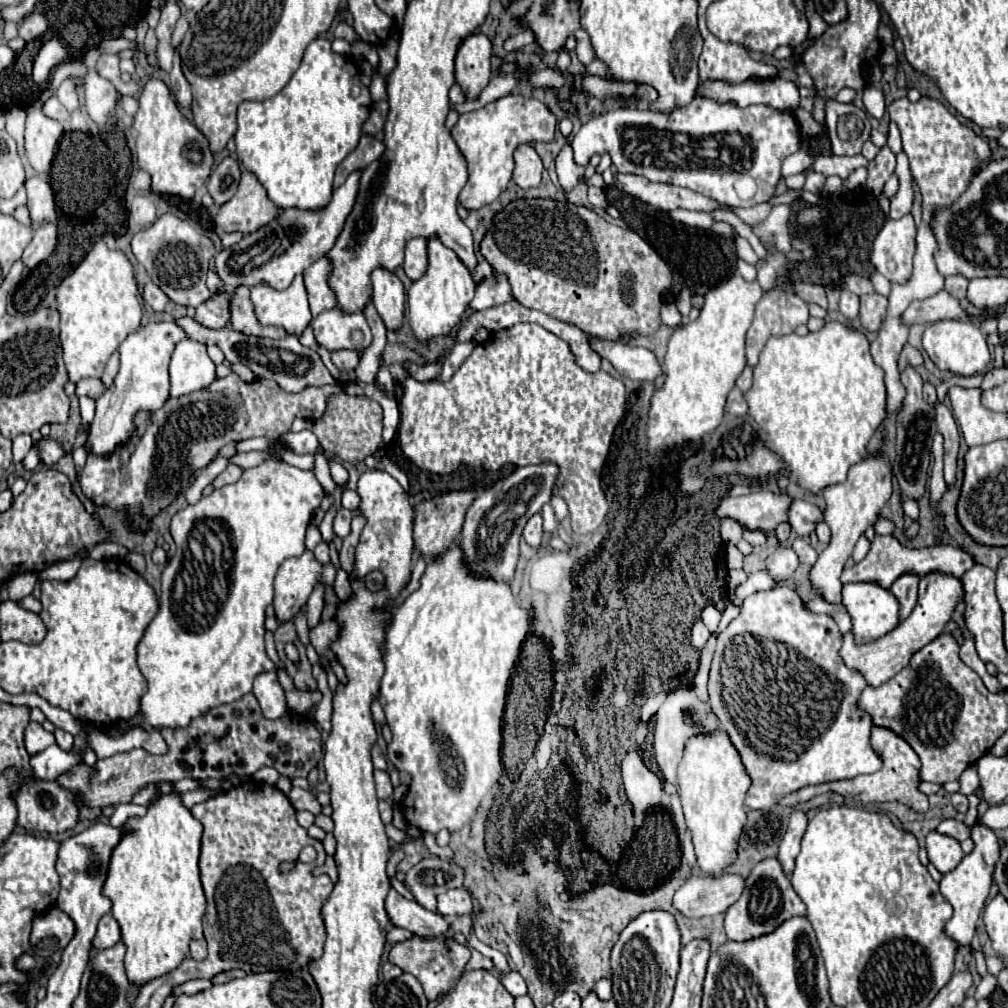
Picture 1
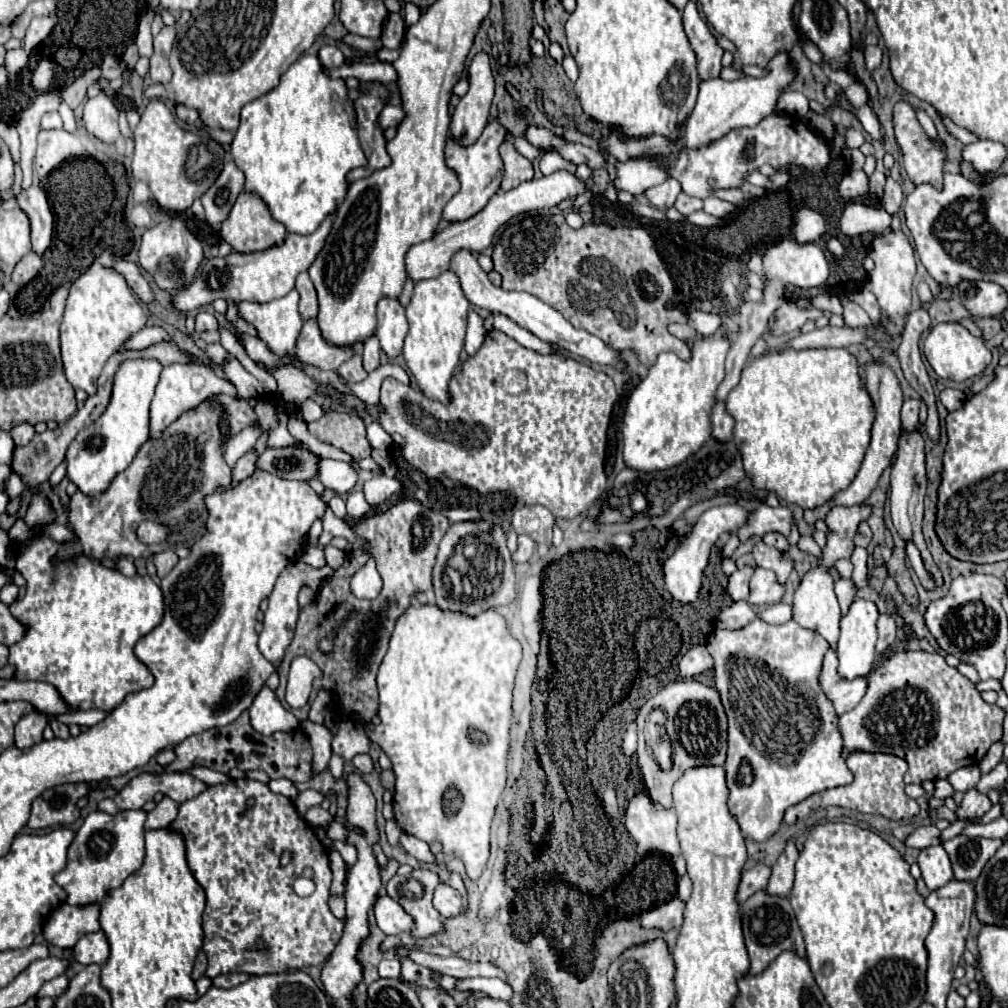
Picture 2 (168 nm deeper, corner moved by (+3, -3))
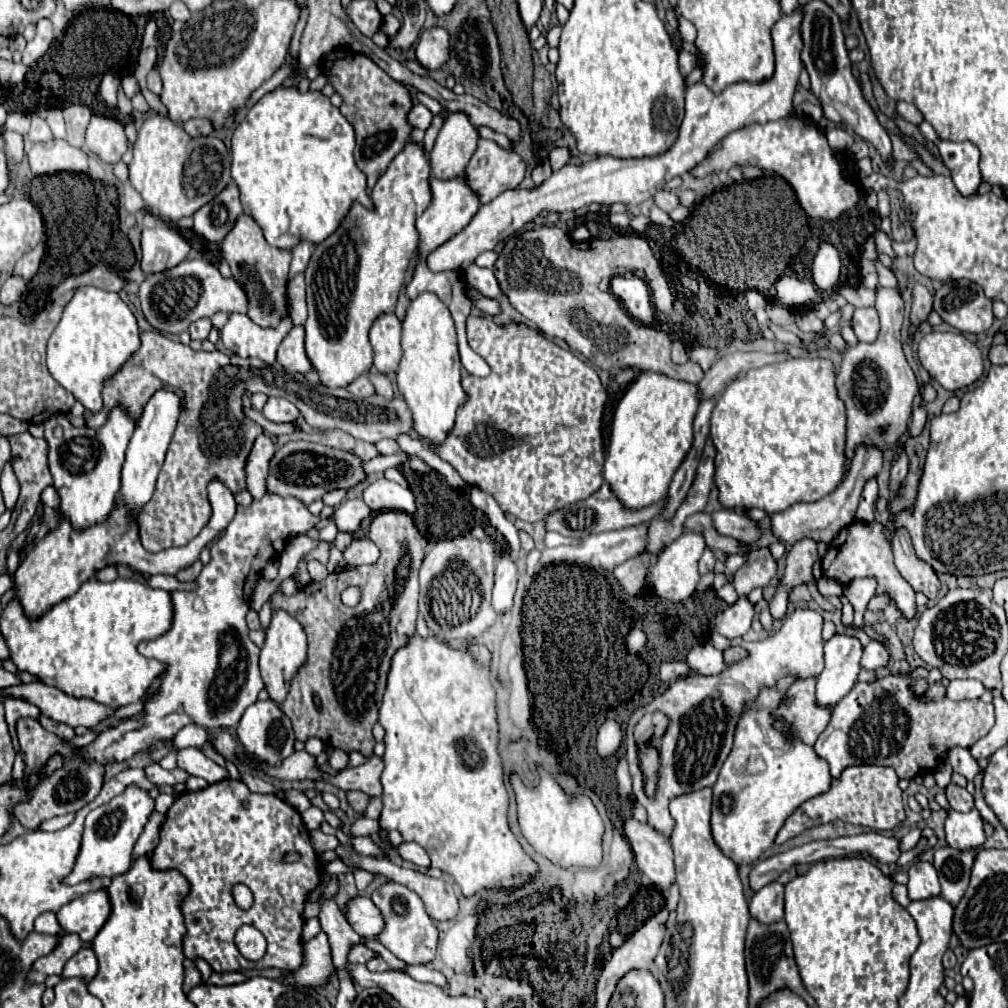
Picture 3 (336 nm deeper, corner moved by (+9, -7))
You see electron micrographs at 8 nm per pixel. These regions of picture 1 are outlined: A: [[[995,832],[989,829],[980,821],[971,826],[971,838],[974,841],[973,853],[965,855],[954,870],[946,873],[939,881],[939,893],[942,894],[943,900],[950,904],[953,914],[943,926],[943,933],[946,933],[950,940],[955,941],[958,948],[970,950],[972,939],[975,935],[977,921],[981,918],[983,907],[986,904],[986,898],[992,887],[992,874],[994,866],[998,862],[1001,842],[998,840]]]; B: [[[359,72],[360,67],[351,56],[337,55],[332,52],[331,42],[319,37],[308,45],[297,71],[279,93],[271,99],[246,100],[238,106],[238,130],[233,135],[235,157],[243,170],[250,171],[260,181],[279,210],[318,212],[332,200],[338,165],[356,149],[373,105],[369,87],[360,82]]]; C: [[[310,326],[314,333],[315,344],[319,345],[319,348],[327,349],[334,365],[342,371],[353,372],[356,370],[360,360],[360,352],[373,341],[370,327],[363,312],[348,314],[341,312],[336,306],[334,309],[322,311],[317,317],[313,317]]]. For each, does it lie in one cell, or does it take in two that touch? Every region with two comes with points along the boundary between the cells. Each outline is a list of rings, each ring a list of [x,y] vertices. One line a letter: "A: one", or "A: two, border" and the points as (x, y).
A: one
B: one
C: two, border (359, 352), (343, 348), (330, 353)

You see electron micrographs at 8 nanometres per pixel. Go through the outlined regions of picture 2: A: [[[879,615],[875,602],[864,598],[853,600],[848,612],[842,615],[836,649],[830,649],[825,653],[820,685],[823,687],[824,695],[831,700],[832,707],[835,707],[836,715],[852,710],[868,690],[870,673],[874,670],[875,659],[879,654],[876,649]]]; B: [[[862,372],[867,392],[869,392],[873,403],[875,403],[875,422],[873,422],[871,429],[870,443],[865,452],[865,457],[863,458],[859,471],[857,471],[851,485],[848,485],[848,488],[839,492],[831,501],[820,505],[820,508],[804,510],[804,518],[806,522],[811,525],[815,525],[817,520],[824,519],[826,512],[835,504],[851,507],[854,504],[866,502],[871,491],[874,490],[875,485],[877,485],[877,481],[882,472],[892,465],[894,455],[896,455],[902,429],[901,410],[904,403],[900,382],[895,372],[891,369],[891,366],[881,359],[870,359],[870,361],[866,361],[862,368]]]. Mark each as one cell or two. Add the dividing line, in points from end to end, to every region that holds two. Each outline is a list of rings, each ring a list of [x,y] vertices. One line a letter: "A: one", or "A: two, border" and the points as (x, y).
A: two, border (836, 649), (837, 670), (841, 678), (853, 679), (859, 675), (869, 674)
B: one

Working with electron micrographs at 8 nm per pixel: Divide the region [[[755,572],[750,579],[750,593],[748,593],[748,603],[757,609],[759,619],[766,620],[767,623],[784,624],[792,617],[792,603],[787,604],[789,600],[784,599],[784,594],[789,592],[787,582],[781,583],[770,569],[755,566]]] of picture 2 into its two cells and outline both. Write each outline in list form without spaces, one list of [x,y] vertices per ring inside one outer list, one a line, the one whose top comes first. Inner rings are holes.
[[[755,566],[754,570],[748,593],[748,603],[753,608],[762,608],[785,600],[784,594],[790,590],[787,588],[787,582],[781,583],[770,569]]]
[[[785,599],[777,604],[757,608],[757,617],[766,620],[767,623],[784,624],[792,617],[792,603],[787,604],[788,601]]]

